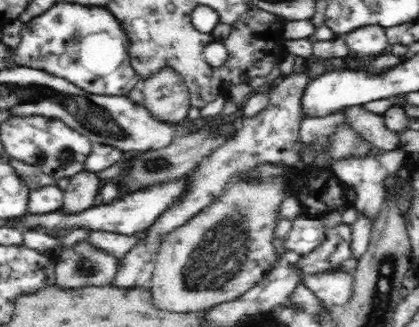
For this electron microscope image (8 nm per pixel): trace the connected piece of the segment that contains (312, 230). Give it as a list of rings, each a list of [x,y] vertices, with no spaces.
[[[300,215],[292,220],[292,227],[285,234],[280,234],[282,247],[292,250],[298,255],[304,255],[325,236],[326,226],[322,224],[321,217]]]

